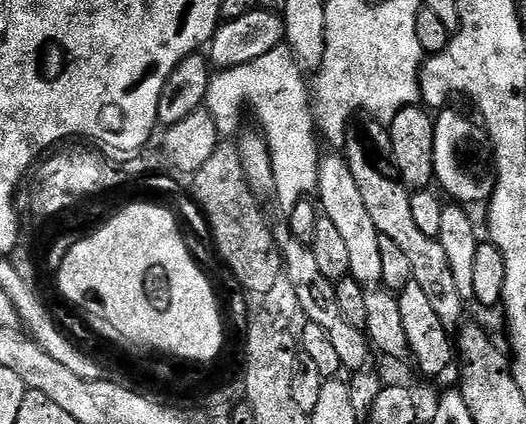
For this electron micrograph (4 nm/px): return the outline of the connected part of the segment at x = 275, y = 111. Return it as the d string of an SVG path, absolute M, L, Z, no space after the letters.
M285 44L276 46L267 56L259 56L259 60L251 60L251 64L239 64L239 68L217 70L210 77L207 88L207 100L204 109L208 110L217 126L218 135L236 135L242 129L241 117L245 114L245 106L253 109L257 117L260 133L265 135L265 143L269 146L271 166L274 168L275 201L285 212L291 211L300 201L308 199L316 191L319 180L319 168L323 150L317 147L317 130L313 127L313 110L309 107L309 90L305 87L302 67L295 59L292 51Z

